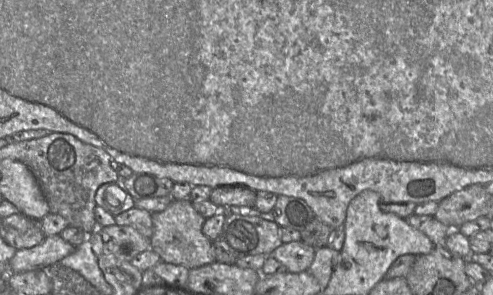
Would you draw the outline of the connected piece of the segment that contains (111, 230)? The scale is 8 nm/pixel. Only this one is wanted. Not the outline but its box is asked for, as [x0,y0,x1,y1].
[99,224,150,262]

